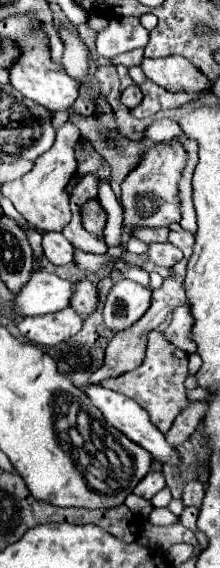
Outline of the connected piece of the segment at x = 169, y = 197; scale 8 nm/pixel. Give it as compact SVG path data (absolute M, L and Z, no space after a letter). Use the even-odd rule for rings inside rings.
M172 140L170 146L152 146L140 160L138 168L134 168L126 180L122 182L120 206L124 210L122 226L130 236L134 236L134 228L162 228L172 222L180 222L180 202L178 202L178 180L182 168L186 164L186 152L178 140Z

